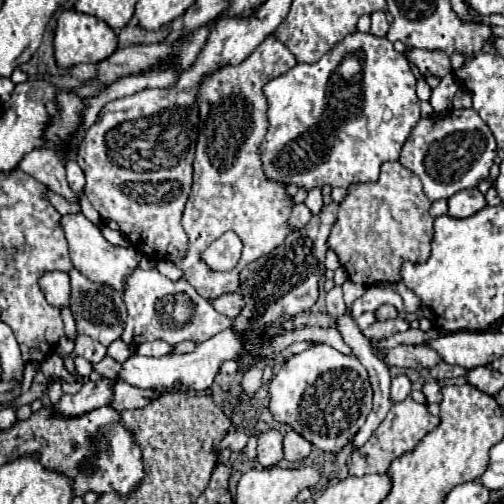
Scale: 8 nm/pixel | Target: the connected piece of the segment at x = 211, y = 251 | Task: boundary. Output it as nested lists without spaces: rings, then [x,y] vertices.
[[[227,231],[202,254],[202,259],[214,271],[230,271],[236,267],[242,253],[243,243],[233,231]]]

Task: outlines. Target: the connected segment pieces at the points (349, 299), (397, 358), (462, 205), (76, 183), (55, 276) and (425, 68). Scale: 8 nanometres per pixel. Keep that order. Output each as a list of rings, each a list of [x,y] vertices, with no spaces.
[[[348,279],[342,287],[344,287],[344,301],[346,301],[348,309],[350,309],[350,305],[354,303],[354,299],[362,297],[364,291],[366,291],[366,287],[362,287],[362,285],[358,285],[358,283],[352,283],[350,279]]]
[[[398,345],[384,349],[384,363],[390,367],[434,367],[440,361],[440,355],[426,345]]]
[[[466,189],[466,191],[458,191],[456,195],[452,195],[448,199],[448,207],[450,207],[450,215],[464,219],[470,217],[474,213],[478,213],[480,209],[486,207],[486,199],[478,189]]]
[[[66,161],[66,175],[68,175],[70,189],[72,189],[74,193],[82,193],[82,189],[84,189],[84,173],[82,173],[82,169],[78,167],[76,161]]]
[[[62,271],[44,273],[40,279],[40,289],[46,295],[46,301],[58,309],[70,305],[70,279]]]
[[[408,47],[404,51],[404,57],[410,63],[414,63],[420,69],[420,73],[424,73],[424,75],[440,75],[442,77],[452,71],[448,57],[440,51],[424,51],[424,49],[414,49],[414,47],[410,49]]]

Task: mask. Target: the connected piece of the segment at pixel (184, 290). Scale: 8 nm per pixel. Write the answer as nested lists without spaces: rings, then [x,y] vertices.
[[[136,269],[126,279],[124,303],[128,309],[128,319],[122,333],[122,341],[132,347],[156,339],[162,339],[170,345],[176,345],[180,341],[204,343],[206,339],[222,333],[232,325],[232,321],[226,315],[220,315],[208,299],[202,299],[188,281],[170,281],[156,269]]]

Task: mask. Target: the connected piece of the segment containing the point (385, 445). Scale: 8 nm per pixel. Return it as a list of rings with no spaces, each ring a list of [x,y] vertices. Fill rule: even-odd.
[[[412,397],[404,399],[402,403],[394,403],[392,409],[388,411],[386,419],[384,419],[384,421],[380,423],[380,427],[372,433],[370,441],[368,441],[362,449],[352,451],[352,457],[350,457],[350,463],[348,463],[350,475],[362,477],[362,475],[370,475],[370,473],[386,473],[388,467],[390,467],[390,463],[392,463],[396,457],[400,457],[400,455],[406,453],[406,451],[412,451],[412,449],[418,445],[418,441],[420,441],[426,433],[430,433],[438,423],[440,423],[440,419],[434,417],[432,413],[428,413],[426,405],[416,403]]]

